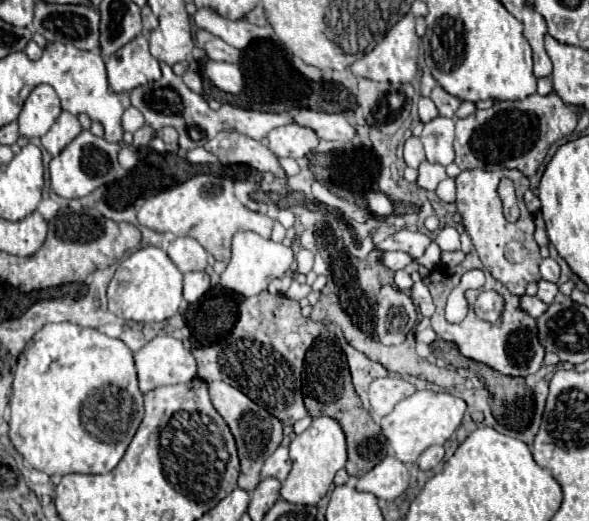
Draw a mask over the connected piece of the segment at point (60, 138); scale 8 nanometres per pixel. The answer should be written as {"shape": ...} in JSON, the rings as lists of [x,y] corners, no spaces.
{"shape":[[[63,111],[57,121],[53,123],[53,127],[41,137],[41,145],[51,153],[57,155],[61,153],[61,149],[65,149],[65,145],[69,141],[73,141],[73,137],[77,137],[81,133],[81,123],[77,121],[75,115]]]}

